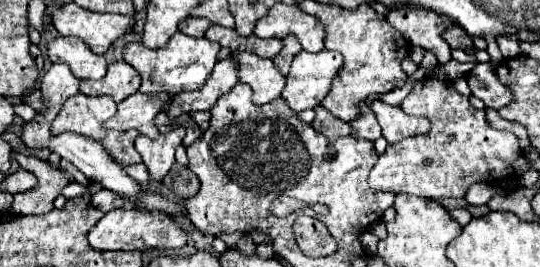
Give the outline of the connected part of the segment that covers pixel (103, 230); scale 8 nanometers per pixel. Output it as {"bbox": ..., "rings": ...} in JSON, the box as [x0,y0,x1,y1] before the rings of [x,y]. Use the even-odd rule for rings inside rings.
{"bbox":[88,209,186,251],"rings":[[[112,209],[104,213],[104,217],[90,229],[88,233],[88,243],[96,251],[146,251],[146,249],[176,249],[186,243],[186,233],[182,227],[172,221],[166,213],[162,211],[136,211],[136,209]]]}

